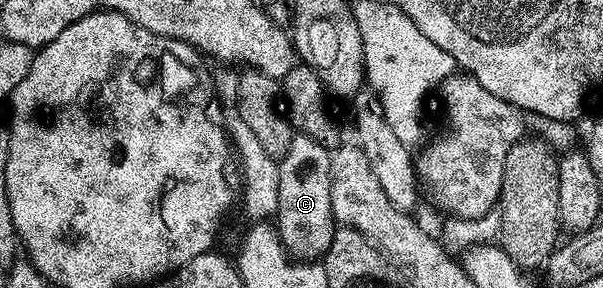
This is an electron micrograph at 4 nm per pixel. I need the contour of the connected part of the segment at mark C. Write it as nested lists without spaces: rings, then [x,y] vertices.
[[[295,132],[292,143],[288,143],[288,151],[278,161],[280,191],[276,228],[282,245],[295,259],[313,262],[325,258],[334,238],[336,222],[332,209],[331,156],[331,150],[320,147],[316,139]]]

